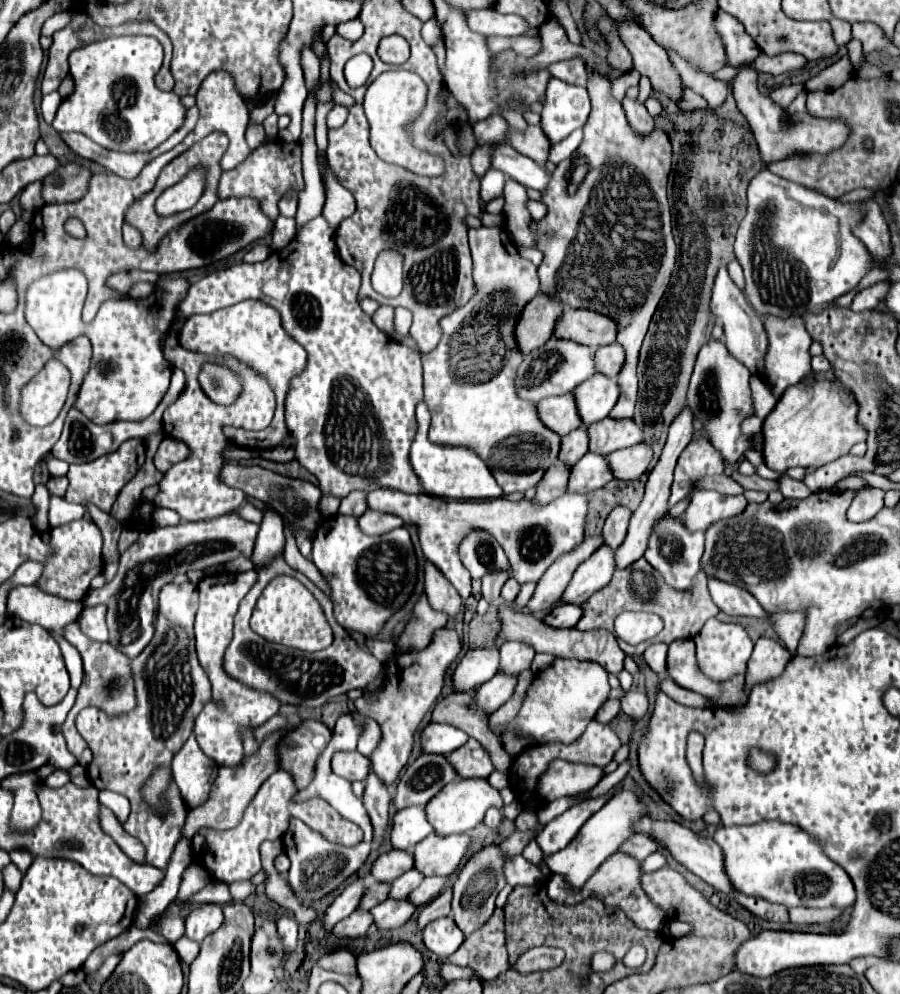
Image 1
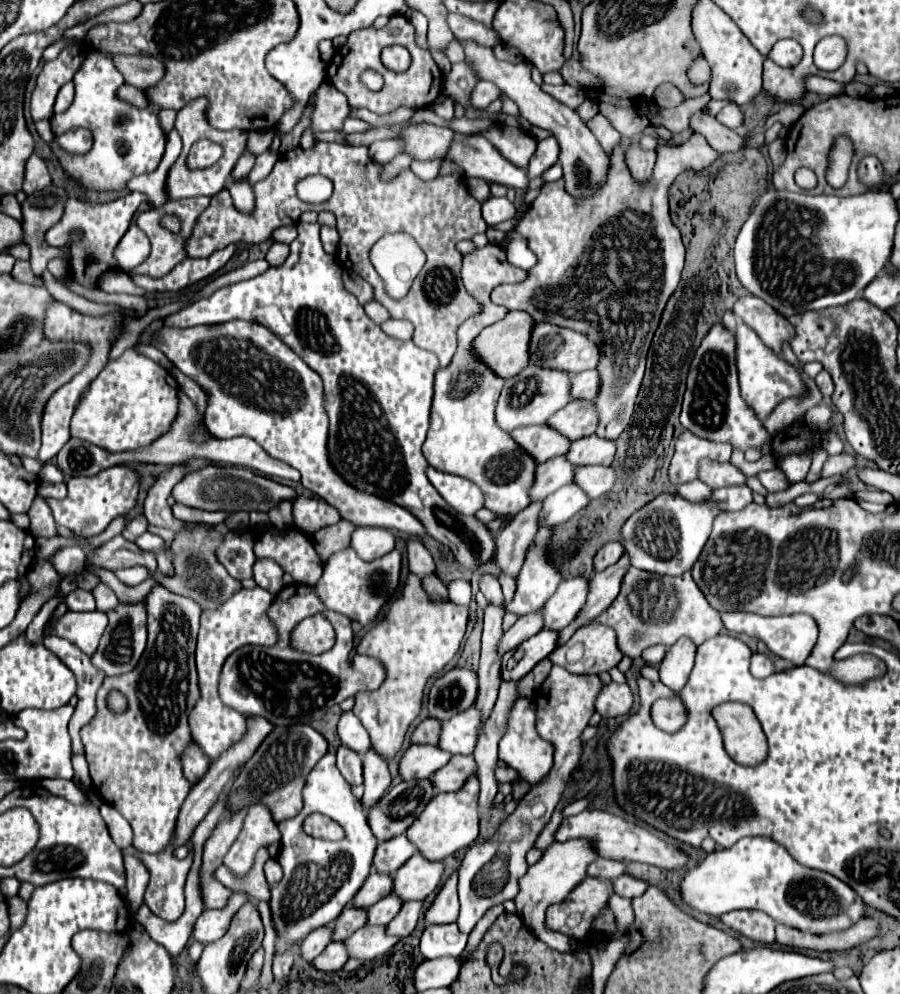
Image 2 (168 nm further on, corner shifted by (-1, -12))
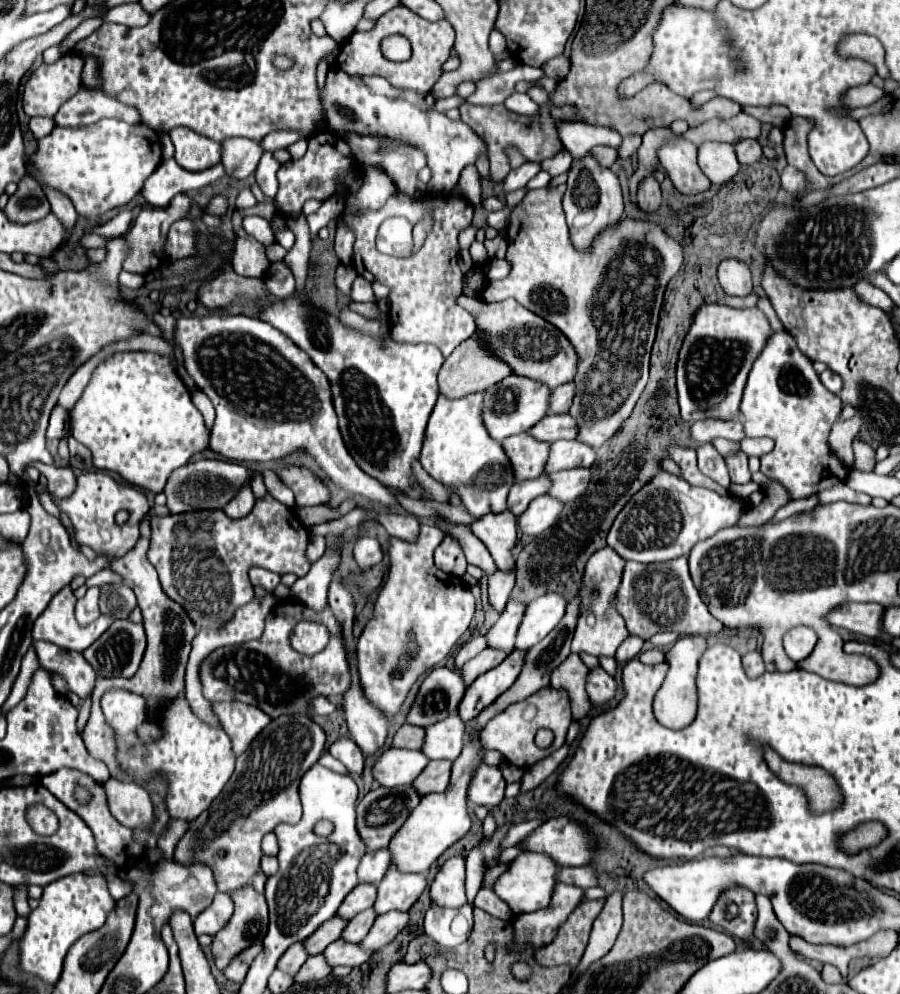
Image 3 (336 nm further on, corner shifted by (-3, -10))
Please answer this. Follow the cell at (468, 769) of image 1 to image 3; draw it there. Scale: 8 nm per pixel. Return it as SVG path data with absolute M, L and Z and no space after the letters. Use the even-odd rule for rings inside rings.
M449 760L429 762L429 766L425 766L423 772L415 778L413 786L415 786L415 790L419 790L421 796L431 794L431 792L443 792L449 784L449 774L451 774Z

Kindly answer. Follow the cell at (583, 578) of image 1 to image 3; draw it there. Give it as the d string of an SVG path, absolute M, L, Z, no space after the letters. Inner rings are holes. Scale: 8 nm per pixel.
M545 594L529 602L515 636L515 648L529 650L537 642L541 642L563 618L565 606L567 602L561 594Z

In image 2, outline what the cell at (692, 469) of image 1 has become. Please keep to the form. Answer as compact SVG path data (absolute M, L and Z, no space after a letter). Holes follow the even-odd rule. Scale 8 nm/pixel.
M685 430L675 442L675 456L669 466L669 482L673 484L673 492L677 494L681 484L699 478L699 460L709 458L713 462L729 462L731 450L733 448L729 444L709 442Z

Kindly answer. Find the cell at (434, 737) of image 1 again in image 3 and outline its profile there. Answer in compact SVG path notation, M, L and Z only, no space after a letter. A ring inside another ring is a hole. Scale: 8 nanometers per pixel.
M389 748L379 754L373 762L373 778L387 788L411 784L419 772L427 766L427 756L419 750L399 750Z

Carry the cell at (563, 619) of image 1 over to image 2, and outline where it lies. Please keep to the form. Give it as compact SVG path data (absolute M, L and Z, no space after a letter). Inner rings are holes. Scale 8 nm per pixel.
M541 630L539 634L531 636L529 640L525 640L521 644L523 648L523 658L511 668L507 662L509 658L513 656L513 652L507 652L503 656L503 666L501 666L501 676L505 680L521 680L539 660L547 658L555 648L557 648L557 642L559 642L559 634L555 630Z

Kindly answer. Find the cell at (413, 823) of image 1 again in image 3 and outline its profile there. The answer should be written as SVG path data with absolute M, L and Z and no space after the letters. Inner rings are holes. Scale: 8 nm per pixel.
M377 850L377 852L365 854L357 870L359 884L379 884L389 864L391 864L389 850Z

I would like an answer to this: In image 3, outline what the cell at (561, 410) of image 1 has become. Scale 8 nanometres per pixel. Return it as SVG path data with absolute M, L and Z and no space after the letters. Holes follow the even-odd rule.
M523 432L517 436L505 438L501 446L507 458L511 458L511 466L515 470L515 482L539 478L539 474L543 474L547 452L549 452L547 442L539 442L531 438L527 432Z

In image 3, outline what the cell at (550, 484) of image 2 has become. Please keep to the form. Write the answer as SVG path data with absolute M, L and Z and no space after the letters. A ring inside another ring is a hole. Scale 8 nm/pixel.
M541 474L539 478L535 480L527 480L527 482L517 482L511 490L509 490L509 496L507 496L507 510L515 516L519 516L527 504L531 500L535 500L537 496L541 494L547 494L551 482L547 478L547 474Z

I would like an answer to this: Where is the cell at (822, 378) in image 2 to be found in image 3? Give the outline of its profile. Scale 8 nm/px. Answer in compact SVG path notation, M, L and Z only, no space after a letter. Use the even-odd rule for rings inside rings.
M825 370L823 374L819 374L819 378L821 378L821 382L825 384L825 388L831 390L833 394L839 394L839 392L841 392L843 382L841 382L839 374L835 374L835 372L831 372L831 370Z

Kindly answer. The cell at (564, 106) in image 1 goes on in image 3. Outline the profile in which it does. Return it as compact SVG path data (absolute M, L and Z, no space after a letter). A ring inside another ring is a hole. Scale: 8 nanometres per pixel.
M527 162L515 170L511 170L505 180L503 180L503 192L513 192L513 190L519 190L523 188L535 174L539 172L539 164L537 162Z

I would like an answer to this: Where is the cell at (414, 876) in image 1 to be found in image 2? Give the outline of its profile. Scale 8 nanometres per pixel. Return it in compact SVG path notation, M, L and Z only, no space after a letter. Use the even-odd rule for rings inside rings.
M389 894L385 898L381 898L377 904L373 904L367 910L367 924L389 924L389 920L393 920L393 916L397 916L397 912L401 910L401 898Z

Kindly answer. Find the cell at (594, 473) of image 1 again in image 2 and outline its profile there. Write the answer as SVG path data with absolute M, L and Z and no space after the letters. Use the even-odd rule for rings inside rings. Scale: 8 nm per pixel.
M567 484L565 488L559 488L543 500L541 526L559 526L567 522L571 516L575 516L589 502L591 498L585 496L585 492L577 488L577 484Z

